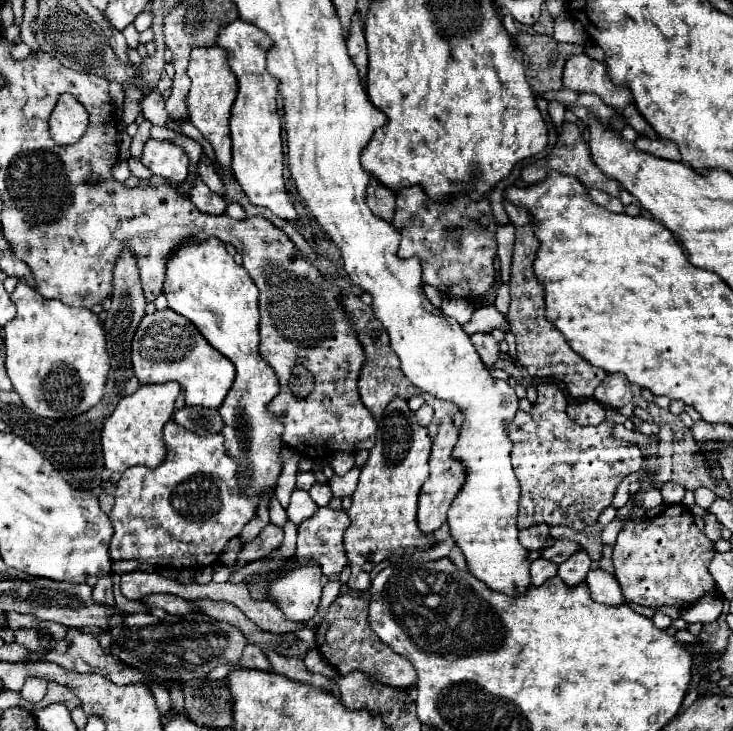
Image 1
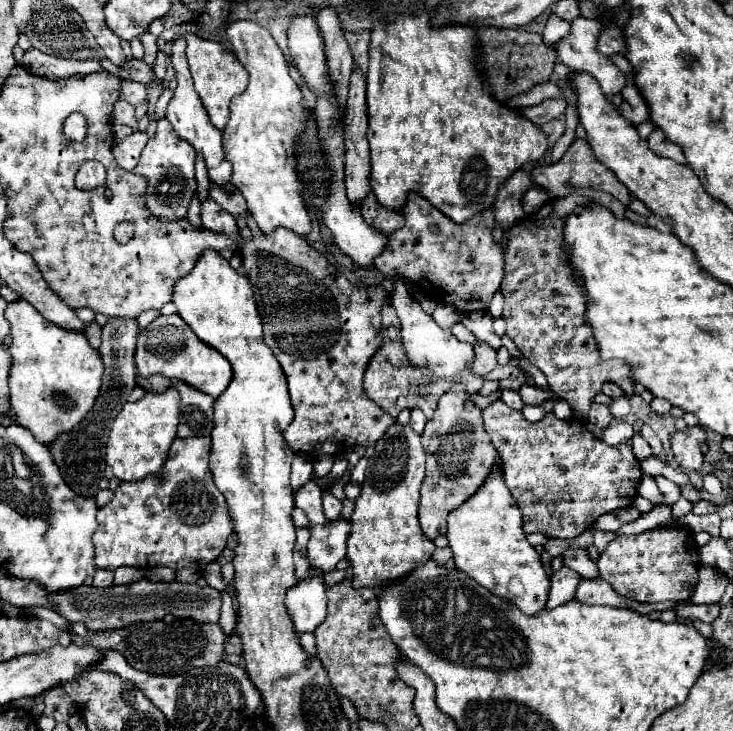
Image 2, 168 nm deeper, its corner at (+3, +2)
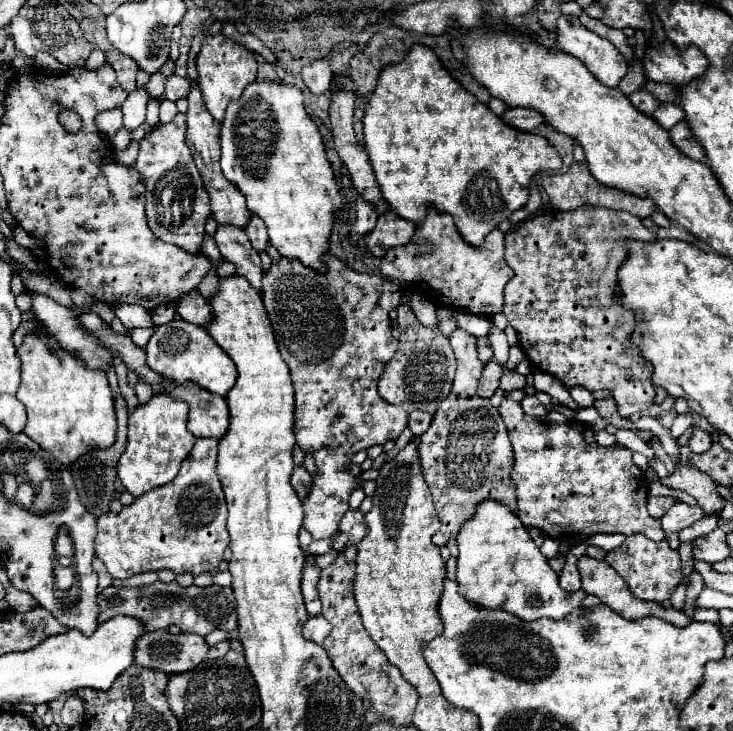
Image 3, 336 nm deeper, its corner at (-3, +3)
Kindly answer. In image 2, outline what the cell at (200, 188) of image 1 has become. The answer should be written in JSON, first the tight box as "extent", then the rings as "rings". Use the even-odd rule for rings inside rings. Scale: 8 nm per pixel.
{"extent":[201,197,239,237],"rings":[[[207,197],[207,199],[201,203],[201,221],[203,221],[203,227],[209,229],[209,231],[229,233],[229,235],[233,235],[233,237],[239,235],[235,217],[229,215],[227,211],[223,211],[211,197]]]}

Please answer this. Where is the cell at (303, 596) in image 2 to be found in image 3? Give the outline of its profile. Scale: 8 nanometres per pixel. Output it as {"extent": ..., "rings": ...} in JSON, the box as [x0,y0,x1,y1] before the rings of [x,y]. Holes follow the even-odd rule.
{"extent":[303,616,331,644],"rings":[[[315,616],[315,618],[309,618],[303,626],[303,636],[315,644],[321,644],[331,632],[331,624],[323,618],[323,616]]]}

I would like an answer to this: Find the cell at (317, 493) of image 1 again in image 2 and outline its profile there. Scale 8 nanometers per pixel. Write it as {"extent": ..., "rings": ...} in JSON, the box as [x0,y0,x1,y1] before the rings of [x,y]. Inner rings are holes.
{"extent":[323,489,341,521],"rings":[[[329,489],[323,491],[323,511],[325,511],[325,517],[331,521],[341,519],[341,501]]]}

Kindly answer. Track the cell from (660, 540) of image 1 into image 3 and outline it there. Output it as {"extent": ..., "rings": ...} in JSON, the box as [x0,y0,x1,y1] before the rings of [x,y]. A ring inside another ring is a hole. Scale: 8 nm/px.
{"extent":[605,534,681,602],"rings":[[[641,534],[629,536],[629,538],[625,538],[625,542],[619,548],[607,552],[605,562],[627,582],[633,596],[641,598],[641,600],[655,600],[655,602],[669,600],[669,594],[673,594],[673,590],[677,588],[677,584],[681,580],[679,554],[669,548],[667,540],[653,542]]]}

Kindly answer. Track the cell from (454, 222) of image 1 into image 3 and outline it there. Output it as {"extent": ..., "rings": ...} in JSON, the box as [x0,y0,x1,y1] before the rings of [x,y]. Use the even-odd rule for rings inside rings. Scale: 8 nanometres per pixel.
{"extent":[397,208,513,314],"rings":[[[429,208],[425,222],[417,226],[411,242],[405,246],[397,246],[397,280],[417,284],[425,294],[431,292],[431,296],[437,302],[445,302],[447,308],[467,310],[473,314],[497,314],[503,308],[503,288],[513,276],[513,270],[507,266],[503,252],[505,252],[505,238],[499,230],[489,232],[489,236],[485,238],[485,244],[477,248],[477,246],[467,244],[459,236],[449,214]]]}

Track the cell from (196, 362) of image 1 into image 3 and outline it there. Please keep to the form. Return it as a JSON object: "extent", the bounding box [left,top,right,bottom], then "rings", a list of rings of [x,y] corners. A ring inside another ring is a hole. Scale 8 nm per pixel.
{"extent":[145,318,237,396],"rings":[[[175,318],[163,326],[157,326],[153,330],[153,336],[149,338],[145,352],[147,352],[147,364],[151,370],[155,370],[157,374],[169,376],[179,384],[197,384],[203,390],[225,396],[237,380],[237,368],[233,360],[215,344],[207,328],[189,324],[181,318]]]}

